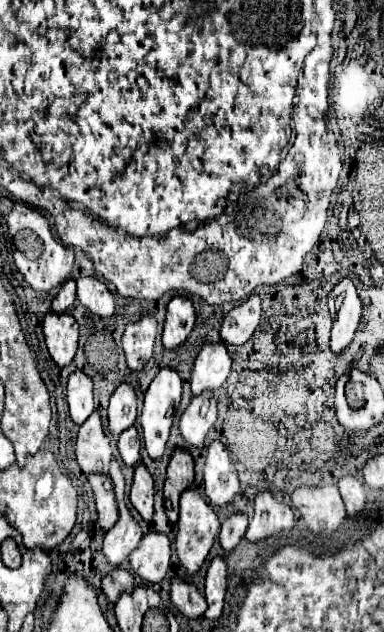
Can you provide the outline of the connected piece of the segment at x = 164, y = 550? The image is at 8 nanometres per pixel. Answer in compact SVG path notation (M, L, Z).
M147 532L129 556L131 568L147 584L159 584L171 570L171 542L161 532Z

